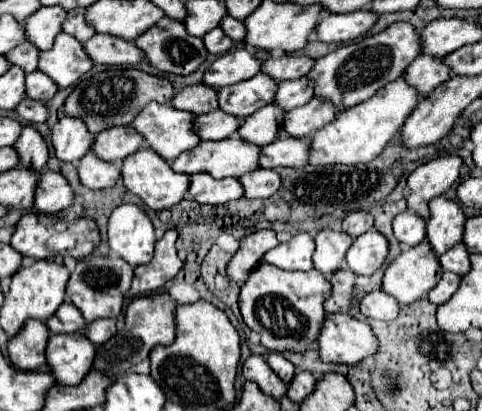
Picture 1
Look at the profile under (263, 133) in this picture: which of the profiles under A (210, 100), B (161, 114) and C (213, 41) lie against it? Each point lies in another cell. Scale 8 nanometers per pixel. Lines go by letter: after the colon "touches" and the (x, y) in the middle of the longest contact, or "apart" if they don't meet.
A: apart
B: apart
C: apart

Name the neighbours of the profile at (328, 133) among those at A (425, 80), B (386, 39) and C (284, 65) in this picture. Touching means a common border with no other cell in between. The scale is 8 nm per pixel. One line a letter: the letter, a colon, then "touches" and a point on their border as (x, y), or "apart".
A: touches (412, 85)
B: touches (374, 92)
C: apart

